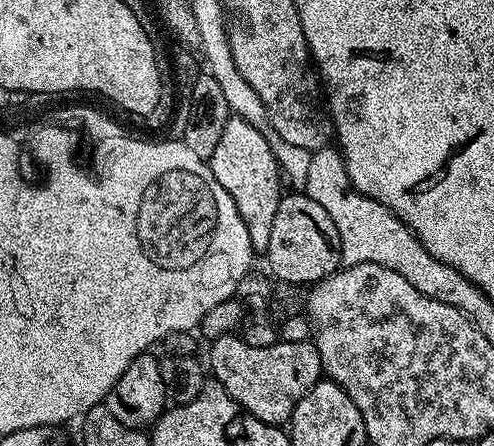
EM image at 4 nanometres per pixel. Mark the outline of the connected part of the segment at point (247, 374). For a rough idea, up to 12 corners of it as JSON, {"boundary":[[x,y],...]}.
{"boundary":[[229,333],[210,369],[245,412],[285,426],[323,376],[313,340]]}

